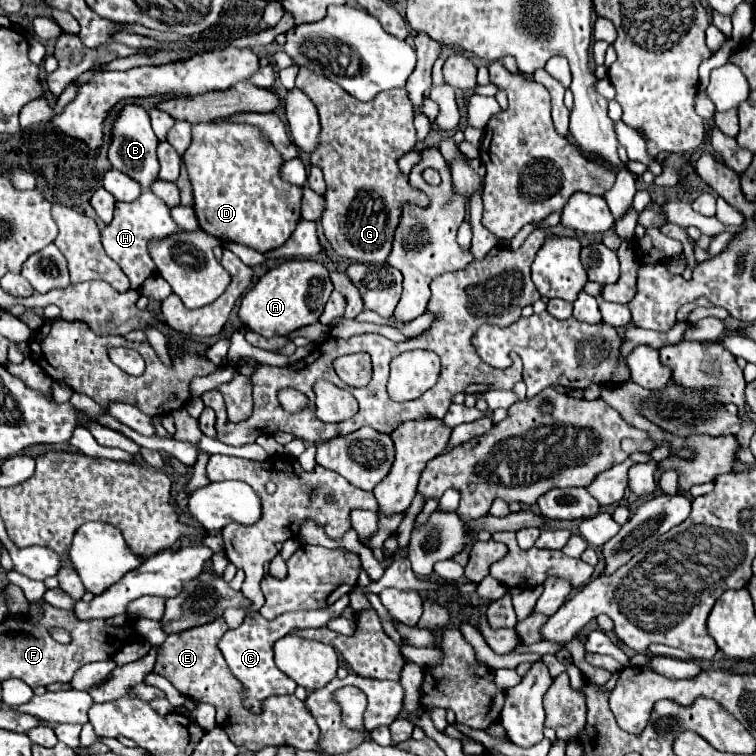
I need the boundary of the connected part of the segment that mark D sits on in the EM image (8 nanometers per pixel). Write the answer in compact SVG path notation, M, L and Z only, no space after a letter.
M194 124L192 126L192 144L184 152L186 170L194 190L194 212L200 228L216 236L220 242L238 242L250 246L258 252L270 252L280 248L290 234L294 232L300 220L300 186L292 186L284 182L278 174L282 164L280 154L272 148L272 144L260 134L258 128L248 124Z

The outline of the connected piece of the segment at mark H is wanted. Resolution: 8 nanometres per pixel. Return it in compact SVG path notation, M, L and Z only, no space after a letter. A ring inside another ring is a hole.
M144 190L140 194L140 198L134 202L130 202L130 204L118 202L116 204L114 220L102 230L102 246L104 246L106 254L124 270L124 274L130 278L132 288L136 290L148 276L152 276L156 272L156 266L146 250L148 240L164 238L178 230L180 228L170 218L170 208L158 196L154 196L150 190Z

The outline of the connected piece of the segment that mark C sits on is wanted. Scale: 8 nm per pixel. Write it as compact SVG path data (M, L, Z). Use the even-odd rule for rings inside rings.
M342 596L334 602L334 606L328 606L324 610L290 612L290 614L282 614L274 620L266 620L258 612L248 612L240 628L228 630L222 636L218 648L222 650L232 674L246 686L246 700L244 700L246 706L250 706L250 702L260 702L260 700L264 700L272 694L294 694L298 684L294 680L290 680L284 672L278 672L278 668L272 660L274 642L280 640L282 636L286 636L292 628L320 628L320 626L326 626L328 620L332 616L340 616L346 606L348 606L348 596Z

